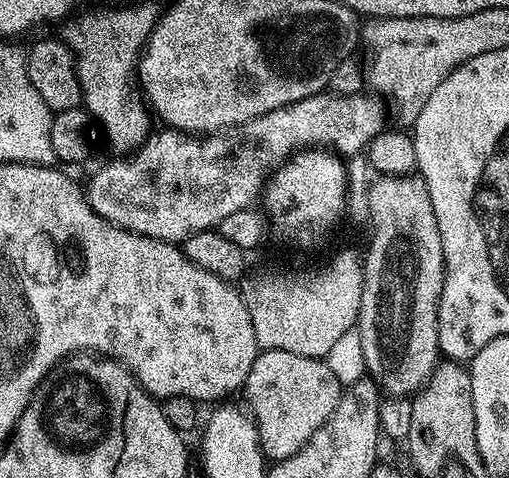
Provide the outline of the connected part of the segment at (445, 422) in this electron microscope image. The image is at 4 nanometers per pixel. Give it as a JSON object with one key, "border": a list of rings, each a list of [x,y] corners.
{"border":[[[454,360],[440,361],[422,390],[410,399],[411,415],[405,422],[405,432],[441,432],[441,450],[451,450],[454,459],[455,450],[475,450],[478,444],[474,424],[473,388],[470,387],[470,380],[471,372],[466,365]]]}

